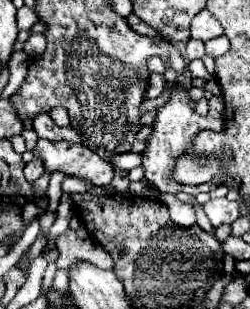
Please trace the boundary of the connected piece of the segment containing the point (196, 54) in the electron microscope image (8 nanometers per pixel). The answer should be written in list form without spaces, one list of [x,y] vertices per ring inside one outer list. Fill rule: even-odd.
[[[189,39],[187,41],[187,59],[193,61],[193,59],[201,59],[203,55],[205,55],[205,45],[201,41]]]

